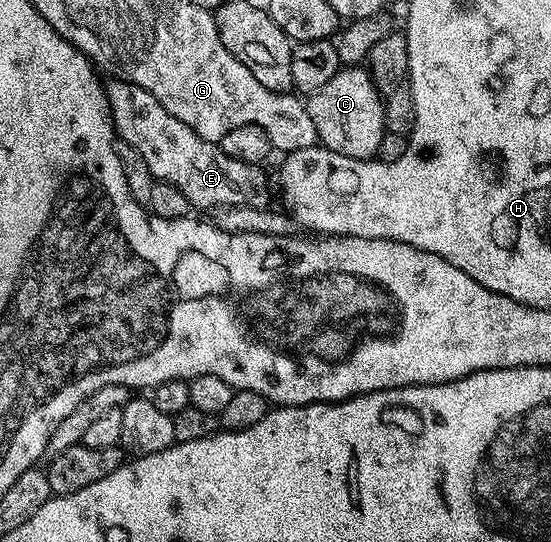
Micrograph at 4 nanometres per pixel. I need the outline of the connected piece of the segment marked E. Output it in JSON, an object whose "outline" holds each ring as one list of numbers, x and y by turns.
{"outline":[[111,79,106,82,105,92,118,140,124,146,132,145,139,152,136,153,138,160,147,164,156,181,177,187,177,191,189,199,192,210,218,211,229,205,261,209,268,204,266,168,241,163,225,155,216,142,201,139,193,127,185,127,181,119,169,115,169,111,145,91,145,87,137,87,132,81]]}

